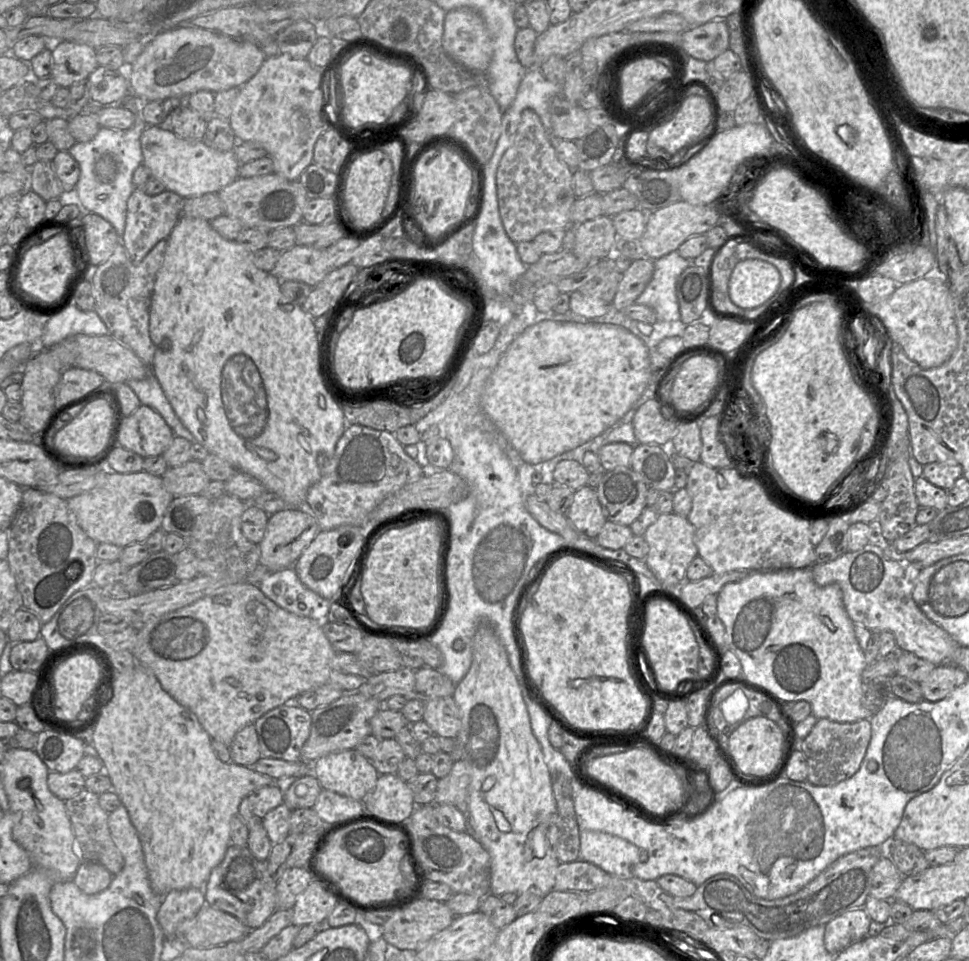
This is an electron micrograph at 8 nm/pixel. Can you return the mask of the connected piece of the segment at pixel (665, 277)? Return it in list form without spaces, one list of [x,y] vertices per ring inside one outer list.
[[[677,250],[654,260],[653,276],[635,303],[651,307],[657,321],[679,320],[676,283],[681,273],[692,264],[693,260],[681,257]]]

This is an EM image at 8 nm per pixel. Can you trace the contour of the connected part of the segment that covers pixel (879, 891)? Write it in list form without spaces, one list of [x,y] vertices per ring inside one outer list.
[[[883,855],[871,870],[869,895],[879,900],[894,900],[904,876],[888,855]]]

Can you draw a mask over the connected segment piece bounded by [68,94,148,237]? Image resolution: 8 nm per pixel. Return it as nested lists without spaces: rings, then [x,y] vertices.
[[[135,96],[124,99],[123,107],[135,115],[135,122],[126,130],[101,127],[88,142],[76,142],[68,152],[80,165],[80,177],[75,186],[82,205],[90,212],[109,221],[122,237],[126,225],[127,203],[135,190],[133,172],[143,163],[140,138],[148,126],[143,116],[143,104]]]

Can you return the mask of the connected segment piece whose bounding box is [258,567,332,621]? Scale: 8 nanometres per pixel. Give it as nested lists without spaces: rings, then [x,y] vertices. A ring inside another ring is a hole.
[[[293,567],[269,573],[258,586],[287,611],[316,621],[326,620],[332,601],[305,586]]]

